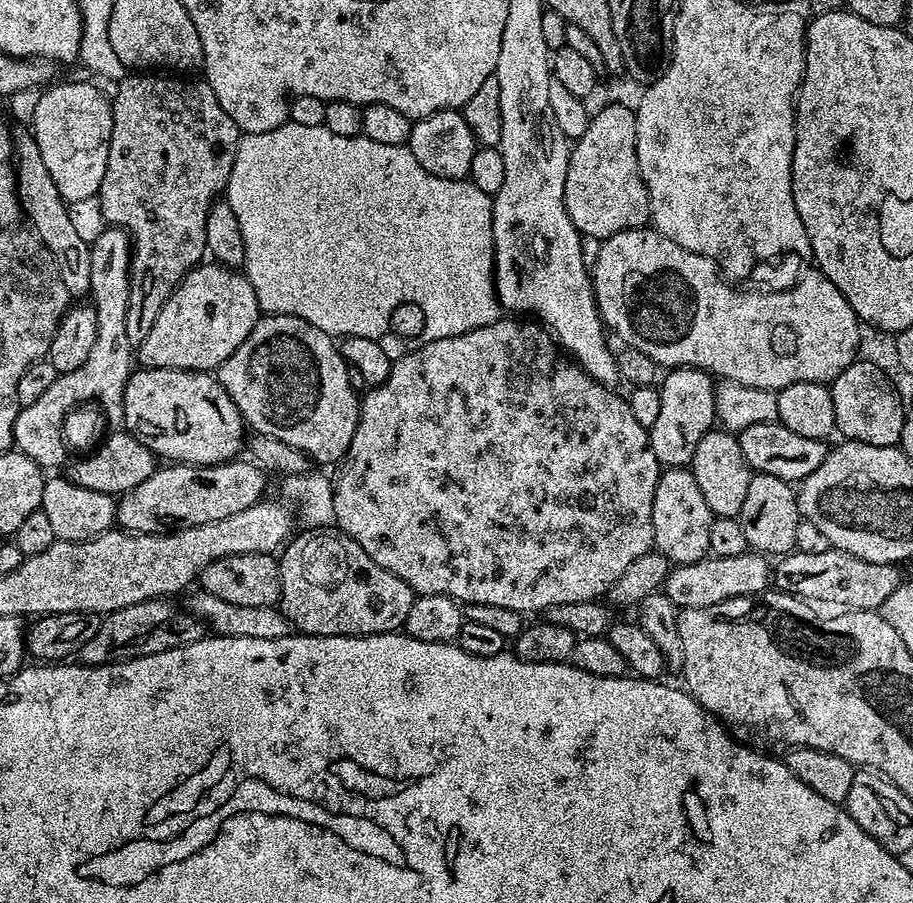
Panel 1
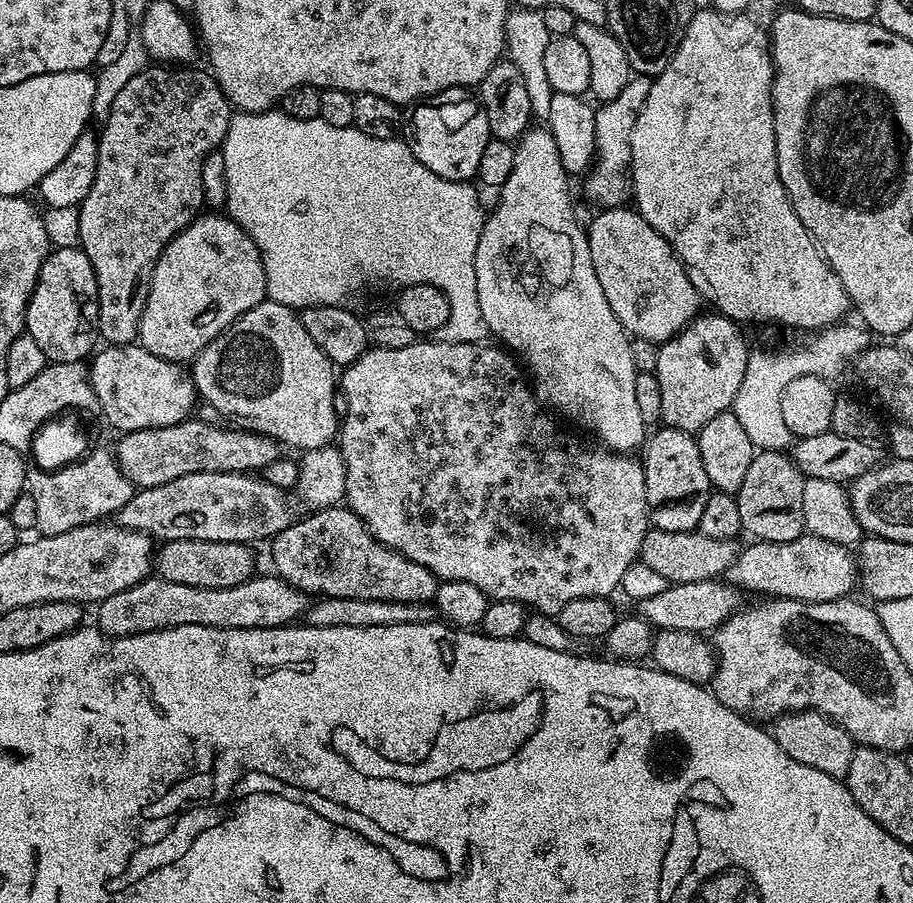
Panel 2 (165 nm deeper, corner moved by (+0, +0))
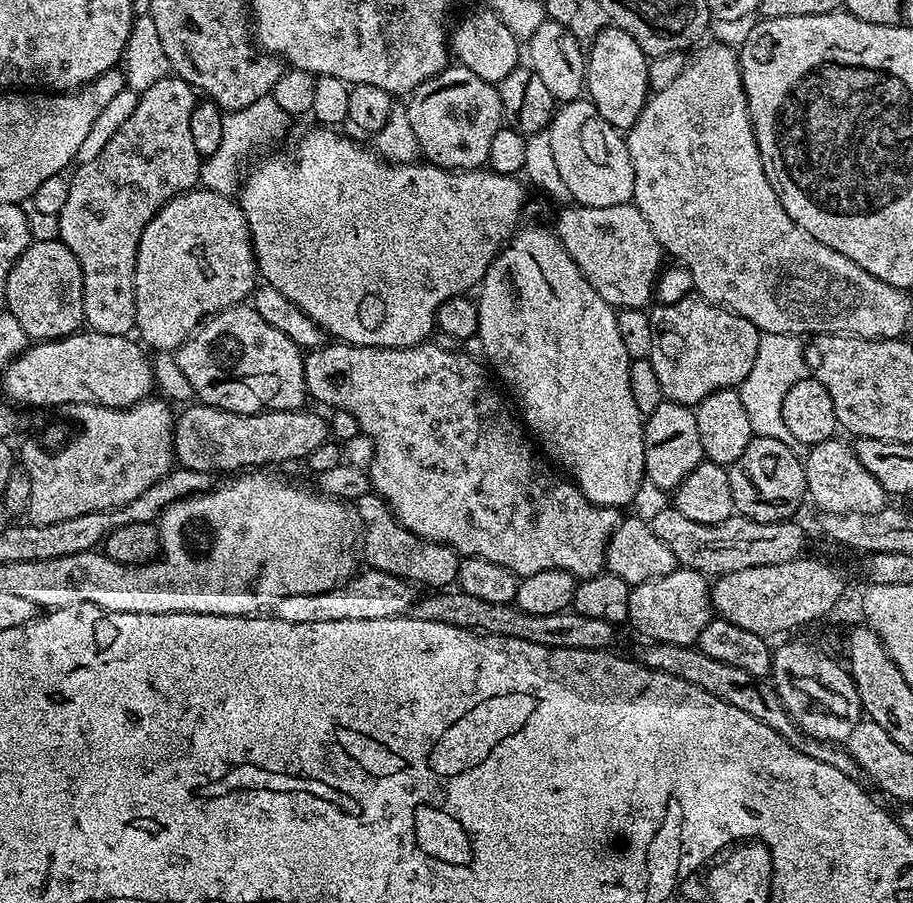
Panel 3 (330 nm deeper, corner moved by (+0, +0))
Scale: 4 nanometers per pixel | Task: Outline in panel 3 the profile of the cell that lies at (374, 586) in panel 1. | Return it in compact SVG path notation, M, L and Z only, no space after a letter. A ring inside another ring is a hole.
M375 494L364 496L355 501L354 508L360 511L364 519L364 564L377 568L386 574L394 574L413 585L425 584L428 590L444 590L456 584L458 566L462 559L459 552L447 548L444 544L431 544L406 530L388 511L384 500Z

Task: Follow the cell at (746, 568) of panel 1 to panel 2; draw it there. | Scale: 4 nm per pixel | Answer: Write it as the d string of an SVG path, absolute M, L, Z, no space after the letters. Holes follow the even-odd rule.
M805 532L790 542L770 543L768 541L753 541L752 545L744 547L737 553L737 558L725 572L727 583L741 591L758 592L761 596L775 599L814 602L834 601L847 597L852 588L855 589L858 580L858 565L853 553L842 544L827 542L809 532Z

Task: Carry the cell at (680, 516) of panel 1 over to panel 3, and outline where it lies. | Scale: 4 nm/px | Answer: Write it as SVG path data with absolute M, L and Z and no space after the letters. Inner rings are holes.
M663 400L644 420L644 474L647 483L656 488L674 490L704 460L702 442L698 438L696 413L687 404Z

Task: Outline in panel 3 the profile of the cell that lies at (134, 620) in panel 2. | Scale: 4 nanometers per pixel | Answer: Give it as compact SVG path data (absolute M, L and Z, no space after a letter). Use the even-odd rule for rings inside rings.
M365 567L363 571L361 576L353 575L322 594L290 594L290 598L282 598L274 606L276 619L282 622L370 622L405 615L416 603L418 592L409 581L377 568Z

